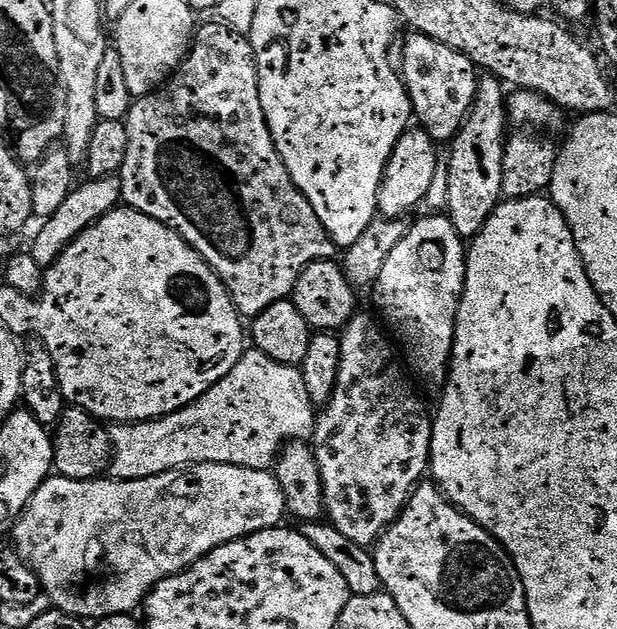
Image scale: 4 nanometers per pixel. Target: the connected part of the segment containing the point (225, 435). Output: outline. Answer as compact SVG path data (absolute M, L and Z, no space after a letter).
M258 352L244 353L243 358L238 362L229 373L222 378L215 386L210 386L204 394L191 402L188 406L183 406L172 414L167 414L163 418L157 418L150 422L132 422L130 424L115 424L110 427L109 435L111 438L111 461L109 463L109 474L112 479L126 480L129 478L148 478L157 476L161 472L178 470L189 466L196 466L202 462L212 462L213 464L233 464L241 468L253 468L254 470L271 470L273 463L284 445L292 440L307 440L312 437L317 421L316 411L311 411L309 407L303 406L299 398L295 398L295 382L297 386L297 370L294 366L287 366L284 362L273 360L269 356Z

